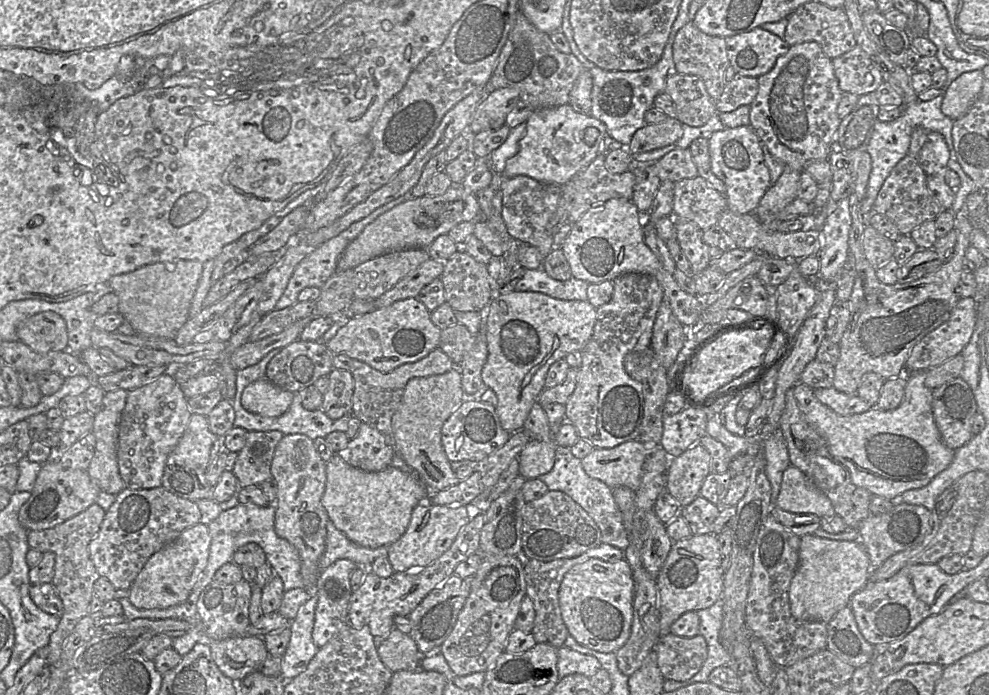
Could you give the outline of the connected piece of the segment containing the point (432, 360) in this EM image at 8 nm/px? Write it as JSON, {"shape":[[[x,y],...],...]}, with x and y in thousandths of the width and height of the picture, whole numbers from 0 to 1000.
{"shape":[[[442,499],[427,517],[404,525],[391,537],[384,535],[369,521],[354,515],[348,509],[337,511],[337,529],[354,534],[357,540],[358,563],[356,570],[356,596],[365,607],[380,616],[391,630],[392,636],[399,643],[395,606],[397,596],[404,581],[408,558],[413,548],[421,542],[448,538],[458,529],[458,521]]]}

